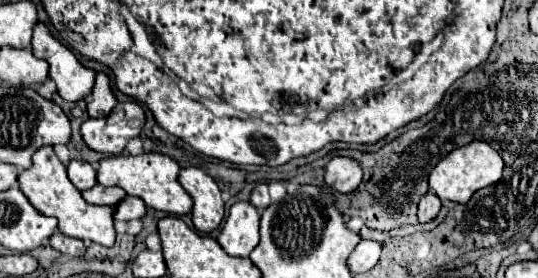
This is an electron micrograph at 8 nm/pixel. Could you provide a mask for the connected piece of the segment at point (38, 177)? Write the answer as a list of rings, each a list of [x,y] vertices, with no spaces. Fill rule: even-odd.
[[[41,147],[33,155],[33,167],[19,173],[19,187],[39,213],[53,215],[59,219],[59,231],[63,235],[83,239],[83,241],[93,241],[105,247],[113,247],[115,243],[113,207],[87,203],[83,195],[77,191],[77,187],[73,187],[71,179],[67,177],[67,167],[57,159],[53,147]]]

